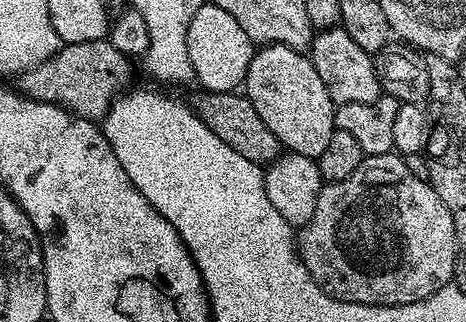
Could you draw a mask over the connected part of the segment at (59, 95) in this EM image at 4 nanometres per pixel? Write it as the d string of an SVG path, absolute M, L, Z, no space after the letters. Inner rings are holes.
M108 38L66 44L59 50L61 52L56 52L53 56L51 53L42 62L20 73L19 91L29 100L57 104L59 108L73 112L84 120L103 121L116 97L129 87L128 79L132 76L132 68L128 65L131 64L129 57L123 56Z

